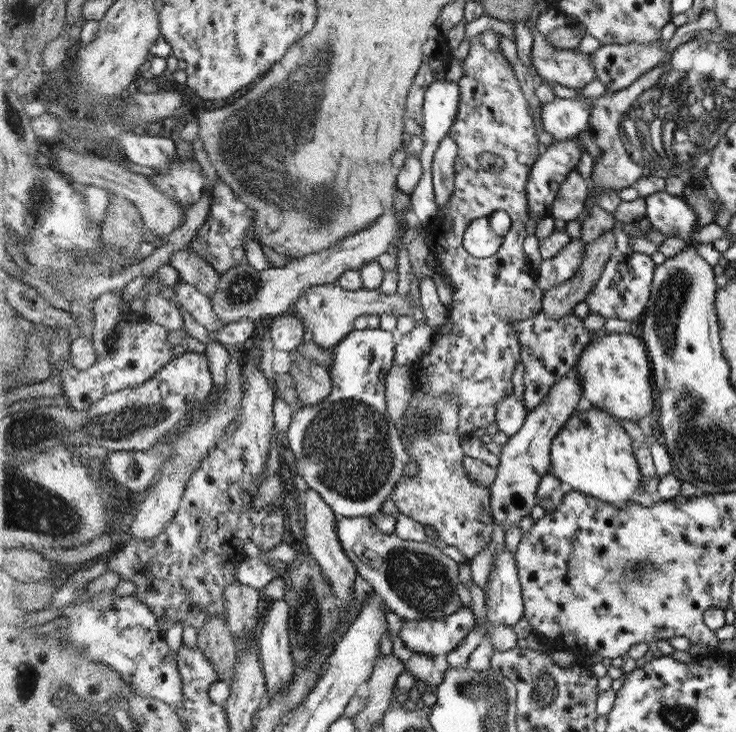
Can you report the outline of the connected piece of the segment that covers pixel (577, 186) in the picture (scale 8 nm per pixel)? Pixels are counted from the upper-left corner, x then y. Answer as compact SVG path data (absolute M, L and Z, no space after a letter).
M578 166L565 178L561 185L560 192L551 208L552 218L561 218L566 222L574 220L583 212L585 201L588 199L590 183L584 180Z

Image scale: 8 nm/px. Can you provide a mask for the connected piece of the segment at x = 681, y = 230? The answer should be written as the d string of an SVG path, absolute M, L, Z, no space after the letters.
M665 190L645 198L645 217L665 237L687 238L697 229L697 216L682 196L673 196Z

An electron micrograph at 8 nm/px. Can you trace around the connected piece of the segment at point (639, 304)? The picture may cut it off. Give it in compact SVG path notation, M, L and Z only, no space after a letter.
M614 254L604 266L600 279L586 297L586 304L590 312L600 314L606 319L618 318L624 321L634 322L642 318L646 304L650 299L655 264L651 256L646 254Z

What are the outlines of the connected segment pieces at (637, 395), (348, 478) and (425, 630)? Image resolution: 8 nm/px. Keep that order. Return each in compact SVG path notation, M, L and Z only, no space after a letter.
M596 334L596 338L590 341L581 352L577 365L577 376L582 381L583 403L595 404L615 418L629 420L638 424L639 420L646 418L652 408L652 388L650 388L650 360L646 356L646 346L642 344L640 337L626 336L626 334Z
M376 329L353 330L344 340L332 347L333 358L329 373L332 391L324 401L301 406L293 411L285 435L286 447L296 458L296 472L315 490L333 510L334 516L371 517L380 512L382 504L401 480L404 465L411 460L393 418L389 415L385 398L385 378L393 366L395 346L392 332Z
M470 607L458 610L440 618L403 621L399 636L413 653L438 656L453 652L475 628L475 616Z

